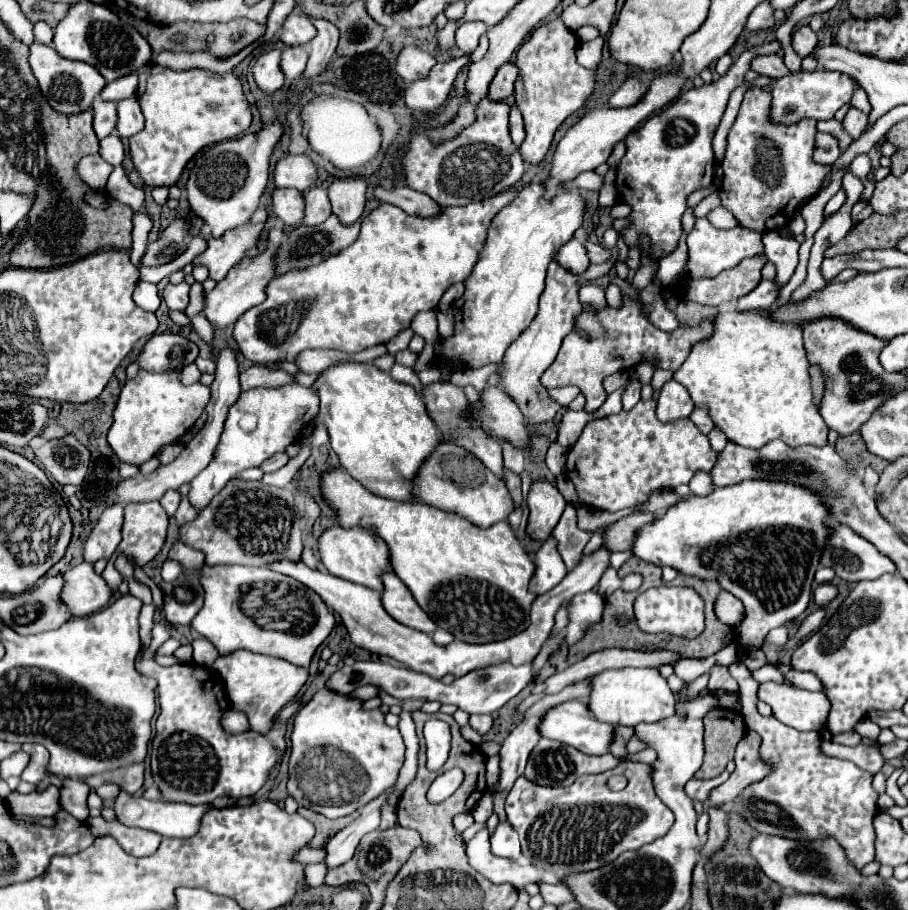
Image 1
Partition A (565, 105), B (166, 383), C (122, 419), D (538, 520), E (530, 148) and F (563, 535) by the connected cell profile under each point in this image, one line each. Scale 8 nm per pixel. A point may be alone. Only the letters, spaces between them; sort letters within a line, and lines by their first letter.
A E
B C
D
F

